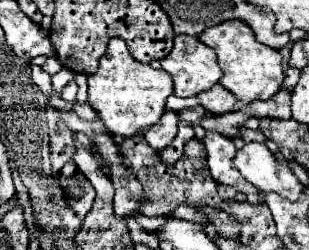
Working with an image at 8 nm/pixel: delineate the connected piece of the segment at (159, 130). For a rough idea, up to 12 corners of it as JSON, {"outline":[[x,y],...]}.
{"outline":[[166,111],[142,131],[148,145],[162,151],[176,137],[178,113]]}

